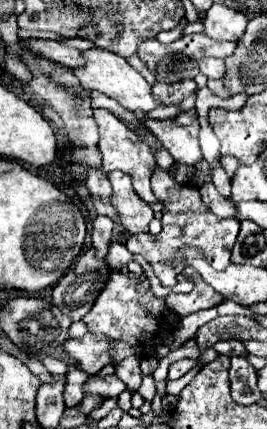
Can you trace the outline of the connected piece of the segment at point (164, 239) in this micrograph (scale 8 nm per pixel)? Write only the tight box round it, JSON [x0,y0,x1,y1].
[127,166,239,274]

